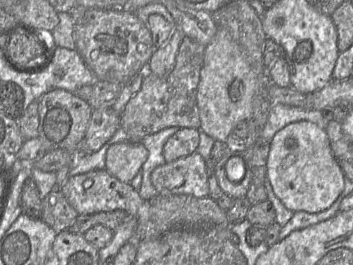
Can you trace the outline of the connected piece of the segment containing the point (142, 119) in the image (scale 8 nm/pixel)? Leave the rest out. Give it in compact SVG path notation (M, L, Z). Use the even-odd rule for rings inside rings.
M184 36L175 59L173 70L164 77L152 74L147 68L142 72L143 81L138 92L127 102L120 115L120 127L126 132L128 141L141 142L150 134L168 127L200 128L197 107L197 86L204 61L205 47Z

